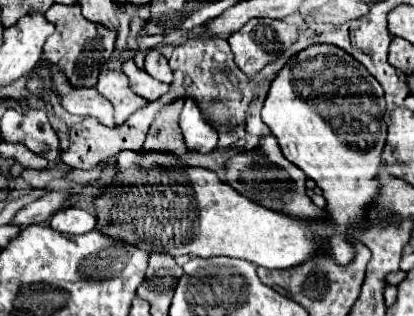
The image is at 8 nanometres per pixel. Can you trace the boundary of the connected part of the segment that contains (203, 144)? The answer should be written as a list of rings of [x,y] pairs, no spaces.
[[[186,101],[182,115],[180,115],[180,129],[186,141],[186,147],[190,151],[198,153],[210,153],[216,149],[218,143],[218,133],[212,125],[206,123],[204,115],[200,113],[196,101]]]

